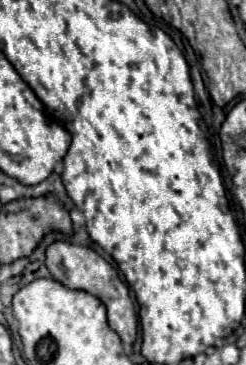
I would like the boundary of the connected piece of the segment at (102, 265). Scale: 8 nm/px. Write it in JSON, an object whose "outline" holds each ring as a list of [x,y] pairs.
{"outline":[[[53,242],[47,248],[47,260],[45,260],[51,276],[61,282],[63,286],[71,288],[71,290],[85,290],[93,296],[97,296],[105,308],[107,308],[107,320],[109,326],[119,334],[119,338],[123,342],[135,342],[137,338],[137,316],[135,316],[135,308],[129,296],[129,288],[121,282],[117,270],[105,262],[95,250],[85,248],[85,246],[75,246],[75,244],[67,244],[67,242]]]}

